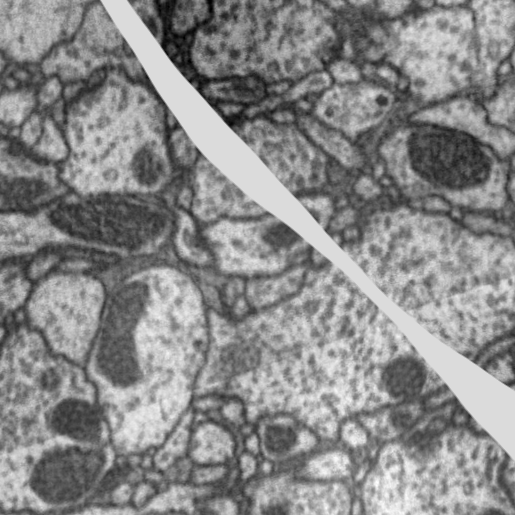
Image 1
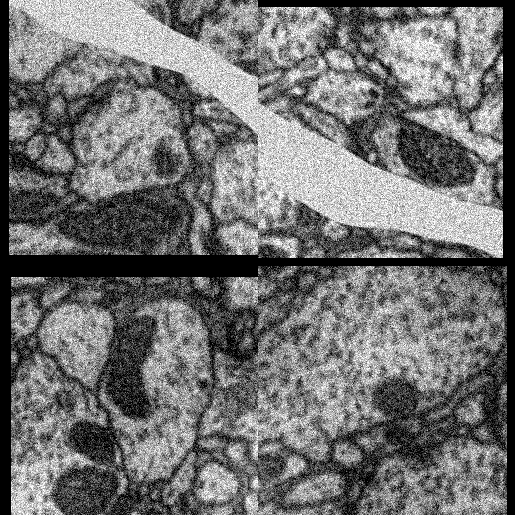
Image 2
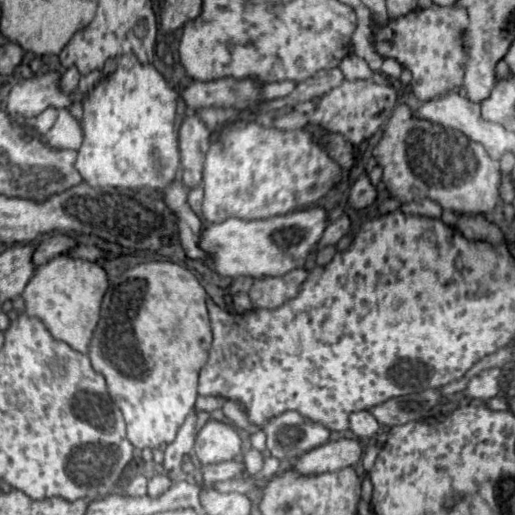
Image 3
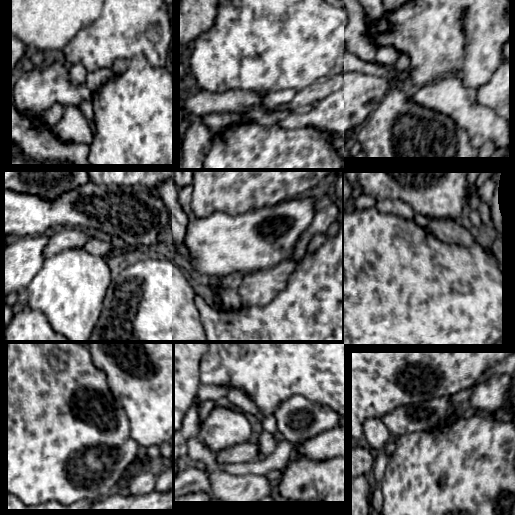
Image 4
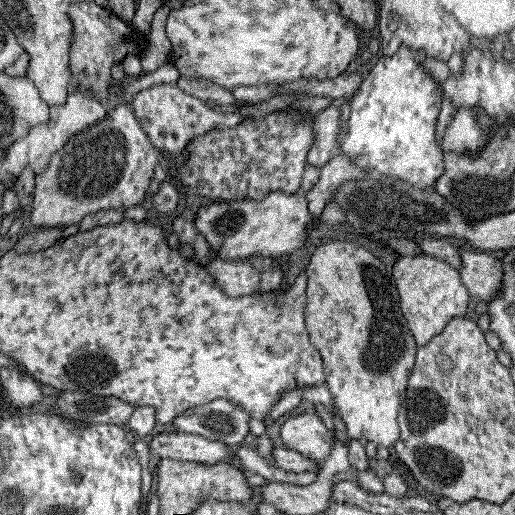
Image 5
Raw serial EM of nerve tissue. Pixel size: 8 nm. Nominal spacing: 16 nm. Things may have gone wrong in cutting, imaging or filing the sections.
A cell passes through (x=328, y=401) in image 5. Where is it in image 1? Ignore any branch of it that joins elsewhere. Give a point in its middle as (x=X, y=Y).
(x=204, y=404)

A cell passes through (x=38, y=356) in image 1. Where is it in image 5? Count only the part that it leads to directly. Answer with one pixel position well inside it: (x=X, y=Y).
(x=463, y=430)

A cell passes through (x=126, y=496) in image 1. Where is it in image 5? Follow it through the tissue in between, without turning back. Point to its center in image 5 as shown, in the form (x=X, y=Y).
(x=394, y=486)

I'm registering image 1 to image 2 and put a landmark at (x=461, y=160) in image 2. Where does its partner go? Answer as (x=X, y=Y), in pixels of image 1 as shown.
(x=475, y=157)

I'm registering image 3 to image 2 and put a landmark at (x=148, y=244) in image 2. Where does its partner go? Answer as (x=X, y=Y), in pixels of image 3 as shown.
(x=140, y=237)

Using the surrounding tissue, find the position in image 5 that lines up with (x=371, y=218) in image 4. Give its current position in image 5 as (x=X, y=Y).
(x=124, y=229)

